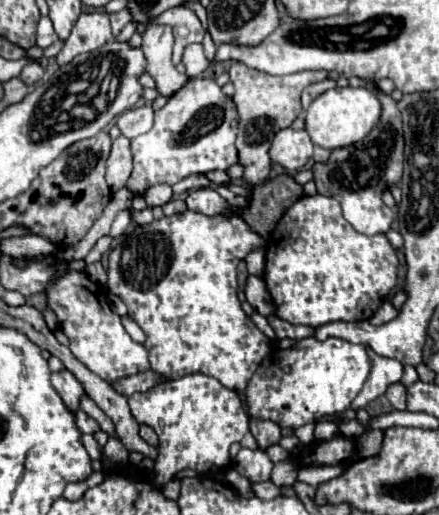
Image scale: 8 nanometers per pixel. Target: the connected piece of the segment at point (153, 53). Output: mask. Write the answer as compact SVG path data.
M140 24L138 30L144 32L142 50L148 60L146 72L156 80L158 94L172 96L188 80L188 76L180 74L170 60L172 44L174 44L172 28L170 26L156 26L156 24Z

